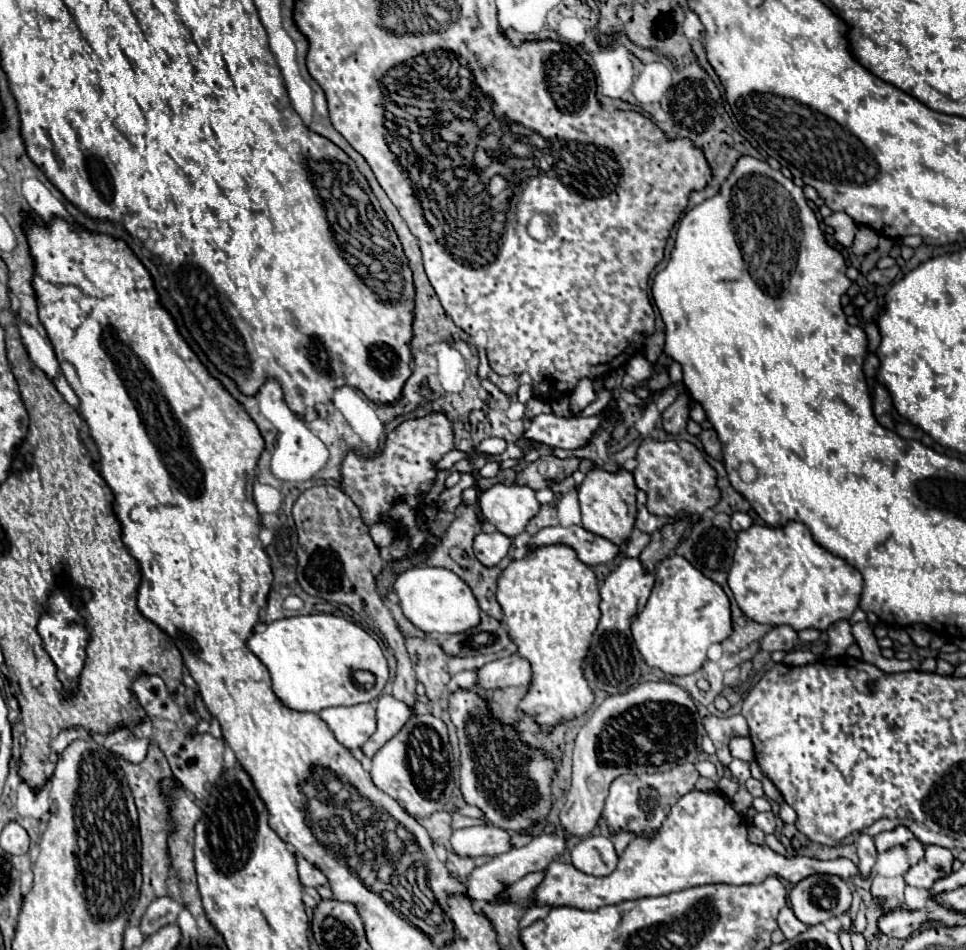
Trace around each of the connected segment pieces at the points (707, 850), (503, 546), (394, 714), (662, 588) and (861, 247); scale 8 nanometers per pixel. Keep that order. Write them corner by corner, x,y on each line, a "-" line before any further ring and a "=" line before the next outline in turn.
697,789
683,795
671,807
669,817
663,821
655,837
633,837
625,853
619,857
617,869
609,877
587,875
561,861
549,863
545,871
547,879
543,879
543,887
531,895
535,905
579,907
583,911
595,911
599,907
615,905
627,899
667,895
707,883
763,883
767,875
783,877
791,883
799,883
813,873
831,873
843,879
859,875
857,867
849,859
819,861
811,857
783,857
767,845
749,843
747,827
741,815
733,809
731,801
721,793
703,793
=
499,531
479,533
475,535
475,557
485,567
495,567
507,555
509,545
511,545
511,539
=
381,695
377,699
377,731
361,747
363,753
369,759
373,759
375,751
379,751
383,743
387,743
391,737
395,737
401,731
403,723
407,723
411,713
413,711
405,703
397,701
393,695
=
669,555
655,567
655,585
643,611
631,623
637,649
649,667
671,675
695,673
707,659
711,643
731,635
731,609
725,591
685,557
=
869,227
859,229
855,233
853,253
855,255
867,255
869,251
873,251
877,247
877,239
879,239
879,235
873,229
869,229

